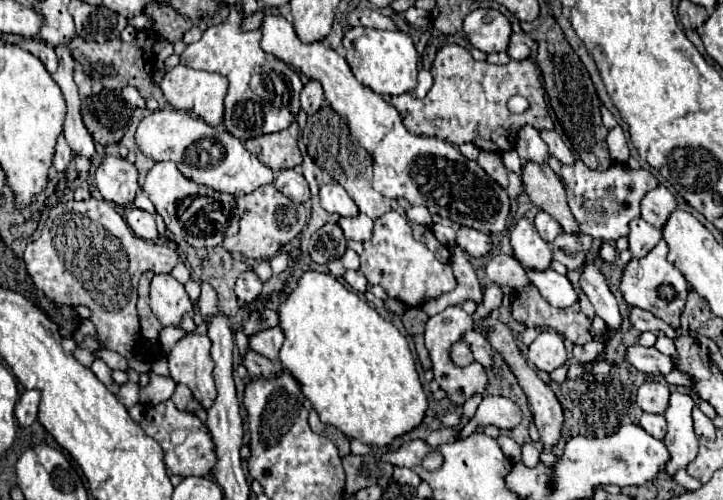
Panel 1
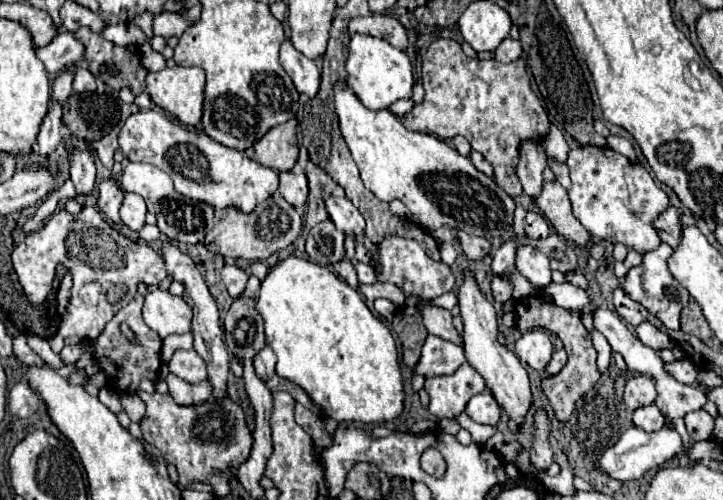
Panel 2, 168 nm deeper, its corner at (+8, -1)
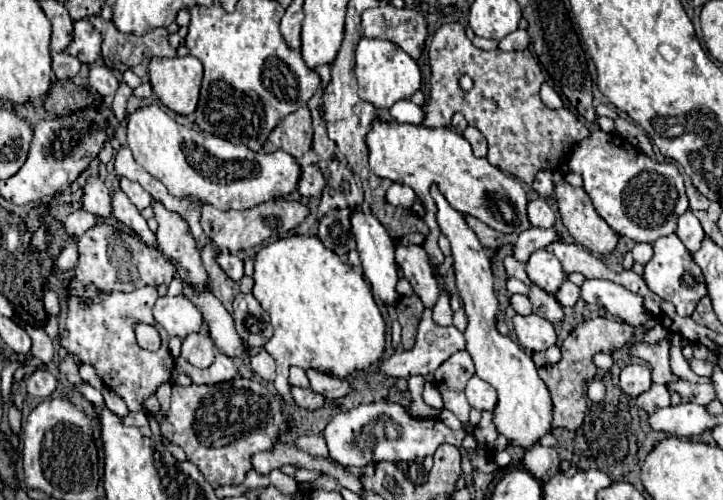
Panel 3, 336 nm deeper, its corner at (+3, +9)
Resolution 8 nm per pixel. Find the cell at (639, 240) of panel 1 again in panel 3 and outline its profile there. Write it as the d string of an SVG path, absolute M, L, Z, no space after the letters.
M636 244L632 248L632 256L638 264L648 264L652 260L652 244Z

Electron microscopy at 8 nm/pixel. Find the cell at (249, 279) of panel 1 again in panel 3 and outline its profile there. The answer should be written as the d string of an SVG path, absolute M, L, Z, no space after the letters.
M222 250L218 256L216 256L216 264L232 278L232 280L240 280L244 276L244 264L238 256L230 254L228 250Z

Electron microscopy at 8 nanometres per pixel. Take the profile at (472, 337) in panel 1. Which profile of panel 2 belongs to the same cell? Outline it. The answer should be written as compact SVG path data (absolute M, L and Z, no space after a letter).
M419 306L417 310L421 312L425 328L429 330L429 334L441 336L441 338L445 338L445 340L449 340L449 342L453 342L457 346L463 346L463 336L455 330L449 310L431 308L431 306Z

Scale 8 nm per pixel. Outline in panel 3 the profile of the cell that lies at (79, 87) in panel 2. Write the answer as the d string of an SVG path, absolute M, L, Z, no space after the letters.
M94 66L94 68L90 68L88 84L100 96L114 96L116 90L118 90L118 80L116 80L116 76L106 66Z

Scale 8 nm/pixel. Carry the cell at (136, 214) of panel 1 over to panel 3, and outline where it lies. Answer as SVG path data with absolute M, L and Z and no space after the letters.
M120 178L120 190L132 200L132 204L138 208L138 210L144 210L146 206L150 206L152 202L152 196L138 184L138 182L132 182L128 178Z

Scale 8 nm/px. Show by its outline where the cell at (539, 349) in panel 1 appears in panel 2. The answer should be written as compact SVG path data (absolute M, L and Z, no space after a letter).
M531 330L525 332L517 344L515 344L515 354L523 364L527 364L533 370L545 370L553 356L553 344L549 336L541 330Z

